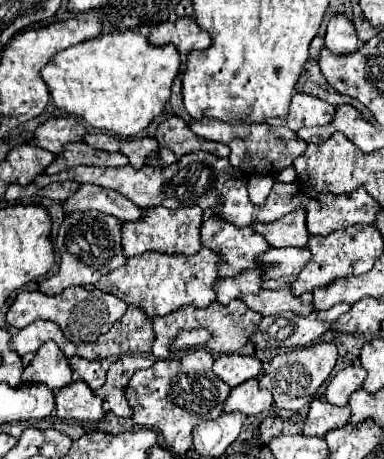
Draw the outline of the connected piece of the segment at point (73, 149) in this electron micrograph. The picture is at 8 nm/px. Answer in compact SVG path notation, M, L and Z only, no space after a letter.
M73 142L69 144L69 148L65 148L63 154L59 154L55 158L53 164L49 164L49 168L45 170L47 174L57 174L81 164L93 164L93 166L125 166L127 164L127 156L123 154L111 154L105 150L95 150L85 142Z

